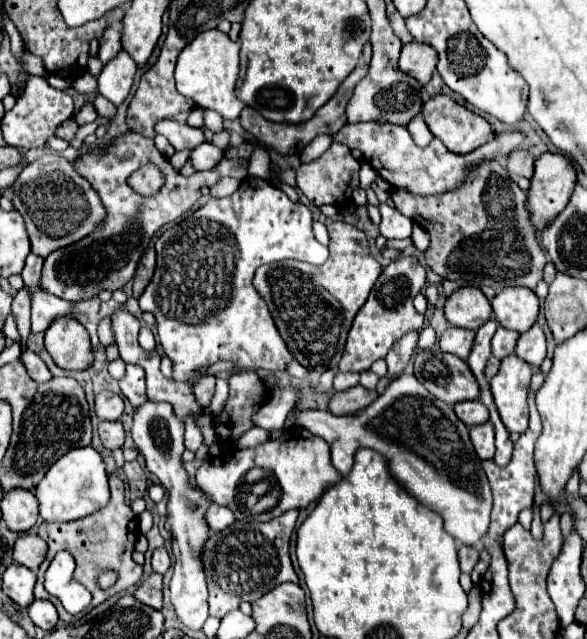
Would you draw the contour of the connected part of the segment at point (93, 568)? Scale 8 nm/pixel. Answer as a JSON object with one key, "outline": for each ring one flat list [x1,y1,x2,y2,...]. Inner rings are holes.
{"outline":[[110,475,110,491,112,491,112,497,110,497,108,505,104,509,96,511,96,515,88,515,88,517,72,521,72,523,46,523,44,521,38,527,38,535,48,543,48,555,46,555,46,559,44,559,44,563,40,565,40,571,38,571,38,583,36,583,36,589,34,589,36,599,48,599,48,601,54,599,54,595,46,593,46,589,42,585,42,577,44,577,46,567,54,559,54,555,58,551,62,551,62,549,72,553,74,559,76,559,74,579,78,583,82,583,88,591,92,591,90,609,94,609,96,605,100,605,108,597,134,587,140,581,142,565,134,563,134,559,132,559,134,543,136,543,136,537,138,537,138,519,132,513,130,505,126,503,126,499,124,499,124,483,116,475],[110,569,118,573,118,581,112,587,102,589,98,585,98,575,102,571,110,571]]}

